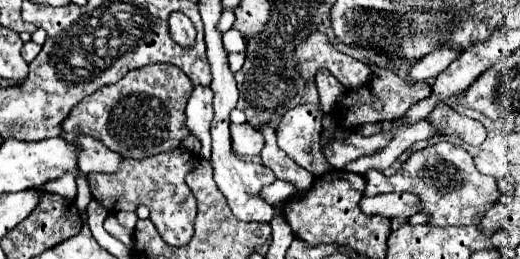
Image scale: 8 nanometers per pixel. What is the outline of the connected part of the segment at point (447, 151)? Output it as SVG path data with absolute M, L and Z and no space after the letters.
M439 141L425 149L419 149L407 157L401 169L385 177L375 169L365 173L367 187L365 195L391 193L391 191L409 191L415 193L421 201L421 211L429 215L429 225L449 227L449 225L477 225L483 215L499 199L499 183L495 177L483 175L475 169L475 159L461 145L451 141Z

